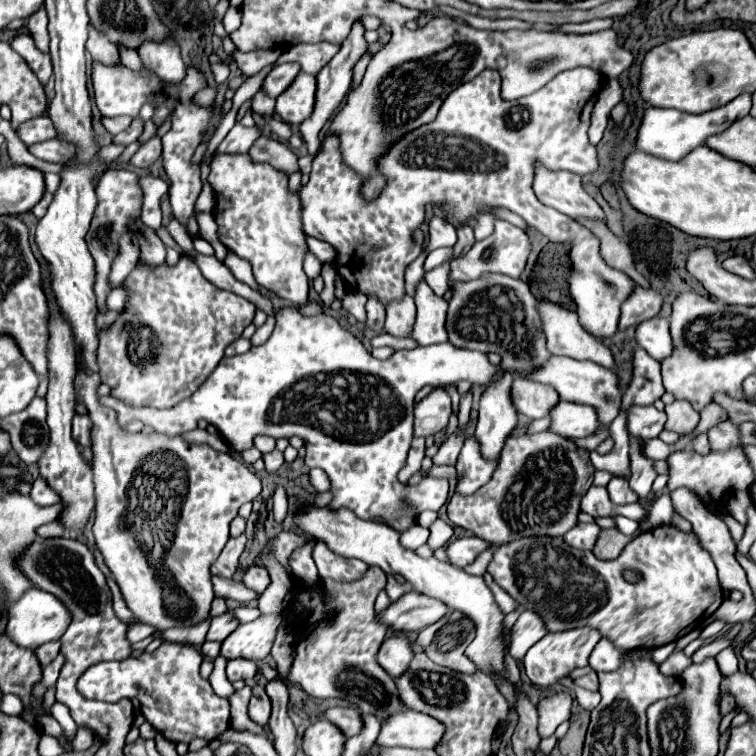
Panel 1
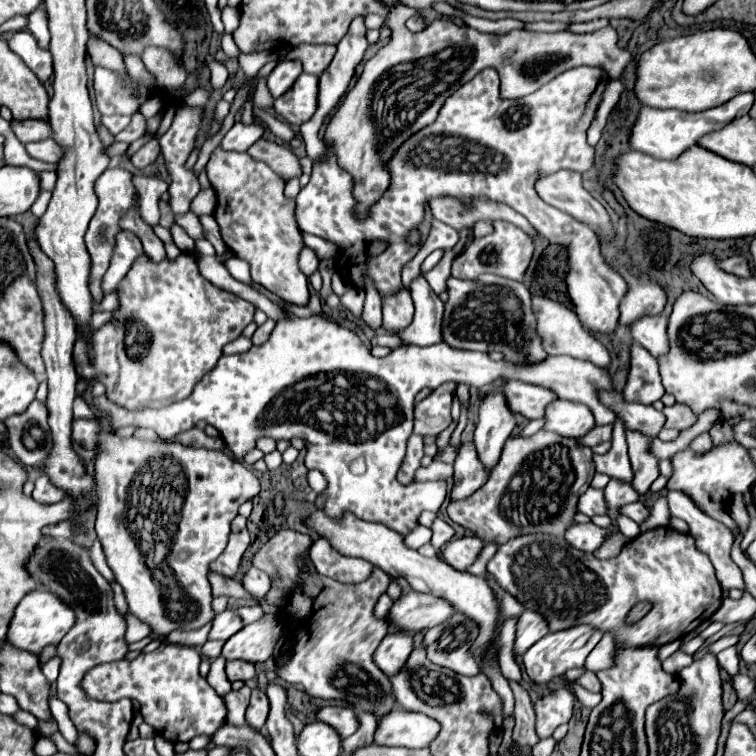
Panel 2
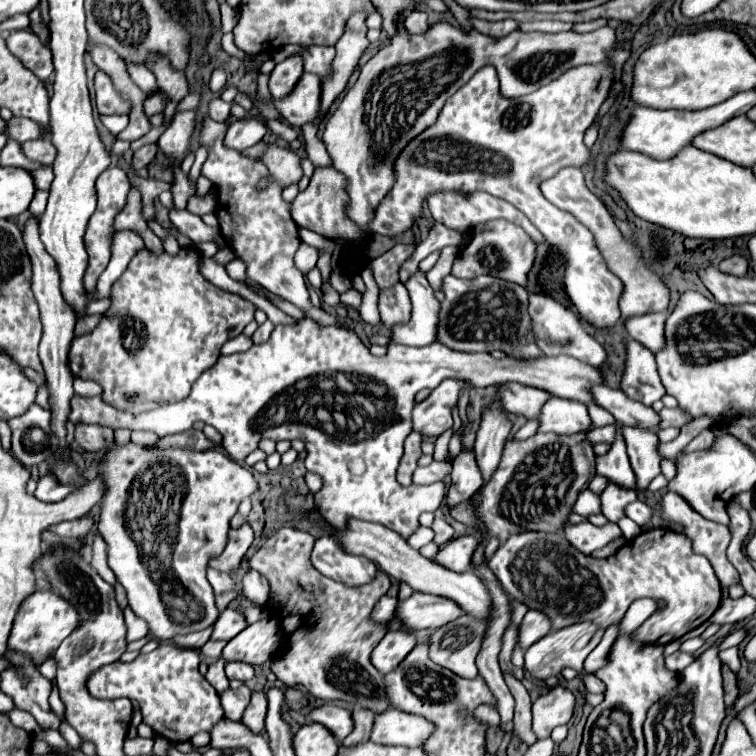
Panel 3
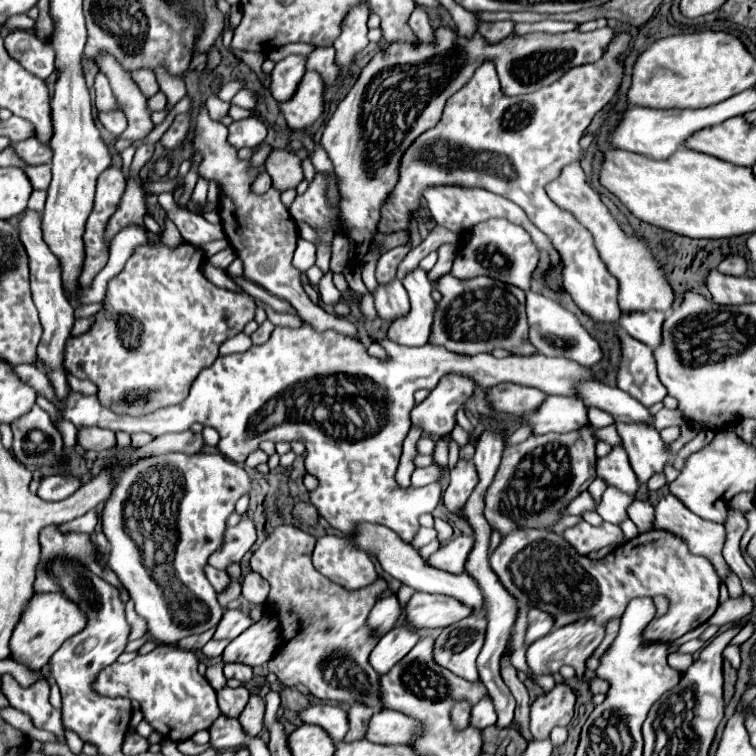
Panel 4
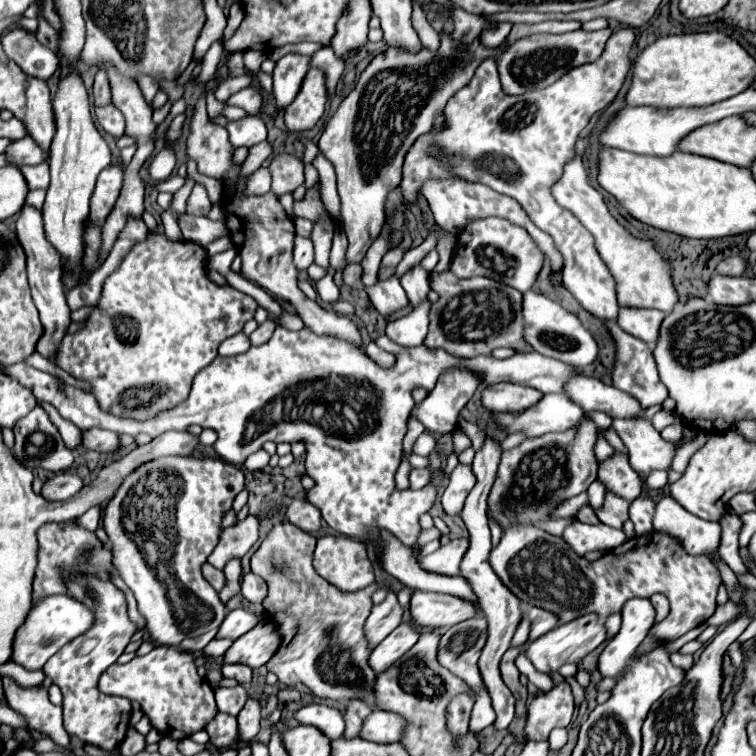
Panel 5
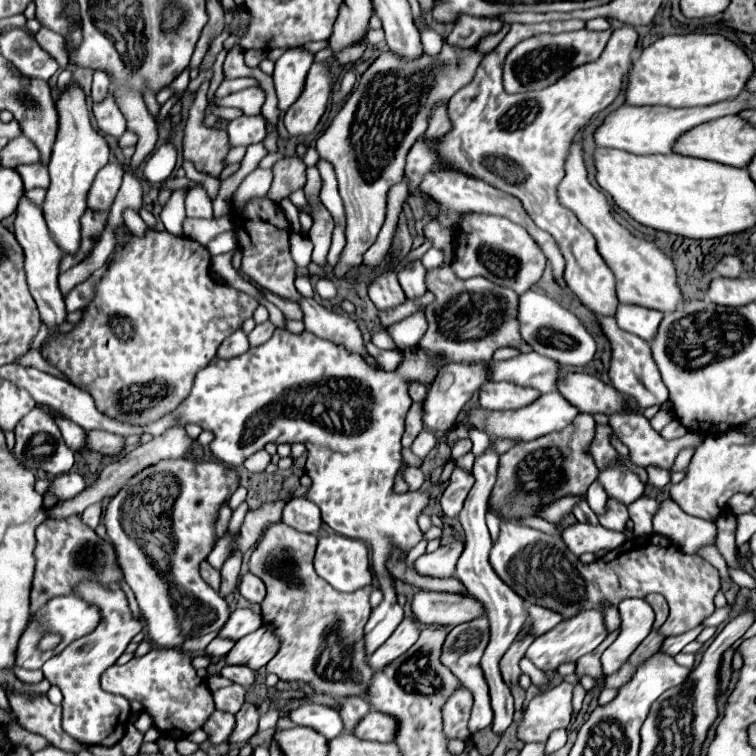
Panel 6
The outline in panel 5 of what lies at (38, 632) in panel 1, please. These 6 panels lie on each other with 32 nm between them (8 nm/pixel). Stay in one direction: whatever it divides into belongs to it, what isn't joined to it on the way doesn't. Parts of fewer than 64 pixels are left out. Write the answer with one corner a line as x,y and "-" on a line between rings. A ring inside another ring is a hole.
68,594
48,596
40,600
40,604
34,604
30,614
26,616
26,622
16,634
14,640
14,662
24,666
26,670
40,670
50,656
54,656
64,644
72,642
76,636
82,636
92,626
92,612
84,608
76,598
-
44,640
54,640
50,646
44,646

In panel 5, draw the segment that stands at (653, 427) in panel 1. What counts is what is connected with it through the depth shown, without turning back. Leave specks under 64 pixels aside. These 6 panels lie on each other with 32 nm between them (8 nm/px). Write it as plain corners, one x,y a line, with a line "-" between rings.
586,374
572,376
572,380
568,380
568,388
564,388
564,394
572,402
580,404
586,414
600,410
614,418
644,416
644,408
632,396

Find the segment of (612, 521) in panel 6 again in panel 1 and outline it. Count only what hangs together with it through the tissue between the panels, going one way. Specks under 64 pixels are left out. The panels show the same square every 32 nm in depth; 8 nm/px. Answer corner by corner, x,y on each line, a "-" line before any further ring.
616,476
608,482
606,490
608,490
608,498
612,504
630,504
630,502
638,500
636,492
632,492
632,488
628,488
628,480
622,480

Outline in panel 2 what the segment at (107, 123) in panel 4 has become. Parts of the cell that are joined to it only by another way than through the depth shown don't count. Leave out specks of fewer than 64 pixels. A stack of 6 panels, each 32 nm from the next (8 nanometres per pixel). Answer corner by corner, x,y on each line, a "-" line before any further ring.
102,116
102,124
112,132
118,134
122,132
130,122
130,116

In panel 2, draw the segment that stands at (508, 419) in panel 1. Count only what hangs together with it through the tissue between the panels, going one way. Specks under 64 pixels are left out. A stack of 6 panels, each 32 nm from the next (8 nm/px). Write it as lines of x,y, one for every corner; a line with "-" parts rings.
502,386
480,404
480,422
474,432
474,446
486,470
492,470
502,454
504,442
514,428
514,414
506,406

